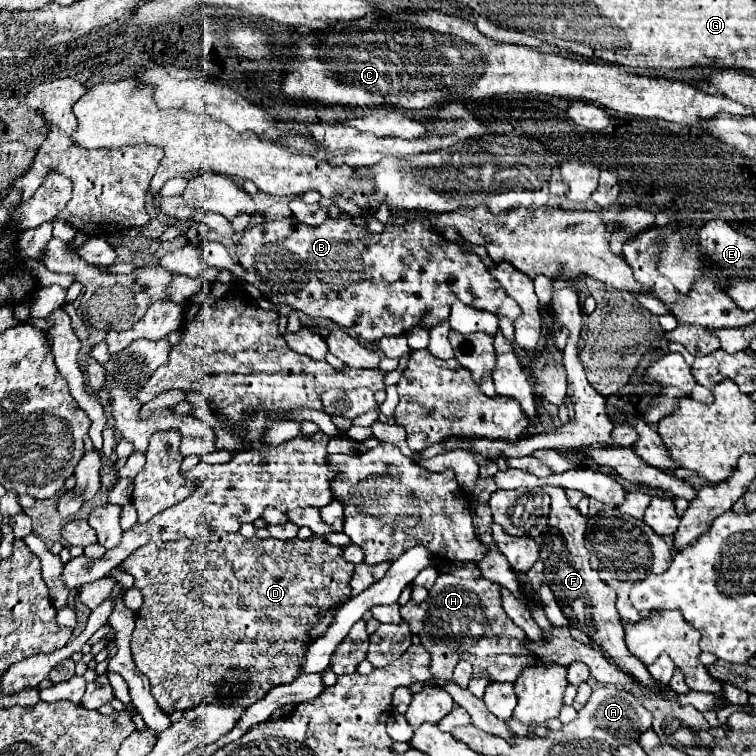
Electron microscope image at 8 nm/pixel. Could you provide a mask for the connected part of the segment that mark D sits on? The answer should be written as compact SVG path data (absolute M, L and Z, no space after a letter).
M207 533L199 539L179 539L179 541L153 541L145 547L133 551L125 561L123 569L135 577L135 587L143 593L143 605L137 611L137 625L131 639L131 651L133 661L137 669L151 681L151 693L157 699L159 707L165 713L173 713L177 709L193 709L201 703L217 703L217 705L235 705L235 707L251 707L255 701L263 699L267 691L281 683L291 683L299 675L299 665L305 657L305 651L309 647L307 637L309 629L313 627L313 621L321 615L323 609L337 607L341 601L345 601L349 595L349 581L353 577L353 565L343 559L343 547L335 547L327 543L321 535L311 535L307 541L293 539L293 541L277 541L273 537L269 539L245 539L239 533Z

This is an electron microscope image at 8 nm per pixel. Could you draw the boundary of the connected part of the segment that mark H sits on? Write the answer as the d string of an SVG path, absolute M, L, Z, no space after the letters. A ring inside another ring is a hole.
M441 573L425 601L407 601L407 605L401 605L401 617L429 651L429 669L433 679L439 681L457 705L471 713L471 723L487 733L511 739L513 733L507 729L505 721L499 721L497 717L493 719L481 699L452 682L453 667L463 659L473 665L475 675L487 671L493 681L515 681L521 667L535 663L535 657L527 653L527 635L505 615L501 607L499 589L501 585L487 579L459 579L455 575Z

